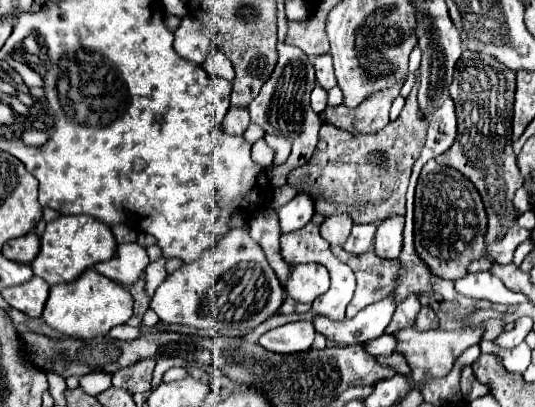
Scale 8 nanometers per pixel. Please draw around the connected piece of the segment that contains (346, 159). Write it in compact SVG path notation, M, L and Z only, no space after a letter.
M416 90L410 92L406 106L402 114L390 122L384 130L376 134L348 134L348 130L340 130L338 126L332 126L328 122L320 128L320 140L318 146L304 166L298 166L288 174L288 184L294 186L298 192L304 192L312 198L316 212L322 216L332 214L348 214L354 224L380 224L390 216L406 214L406 188L410 180L412 166L416 158L420 156L420 150L424 148L424 138L428 130L428 120L424 118L418 102L416 102Z

